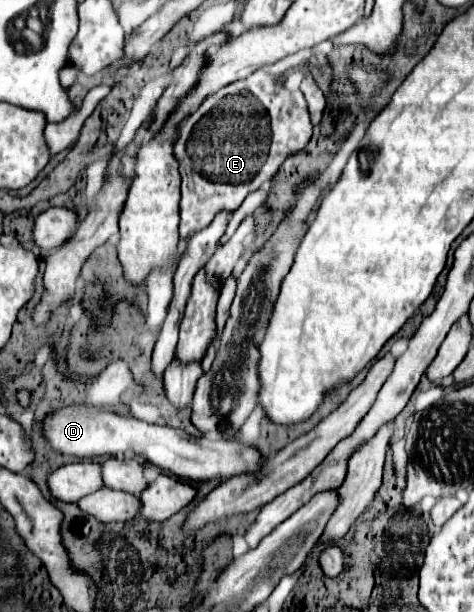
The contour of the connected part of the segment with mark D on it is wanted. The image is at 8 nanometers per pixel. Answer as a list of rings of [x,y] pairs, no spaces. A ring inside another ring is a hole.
[[[69,407],[63,411],[57,411],[55,415],[47,417],[43,423],[45,435],[49,445],[55,451],[61,451],[65,455],[75,457],[97,457],[97,455],[117,455],[125,453],[127,447],[131,447],[135,453],[145,453],[147,461],[181,477],[191,481],[203,481],[223,475],[239,475],[239,473],[253,473],[259,469],[259,451],[249,449],[243,443],[237,441],[225,441],[219,435],[189,435],[181,429],[171,427],[159,427],[145,423],[141,419],[135,419],[131,415],[123,417],[117,413],[99,411],[95,407]]]

